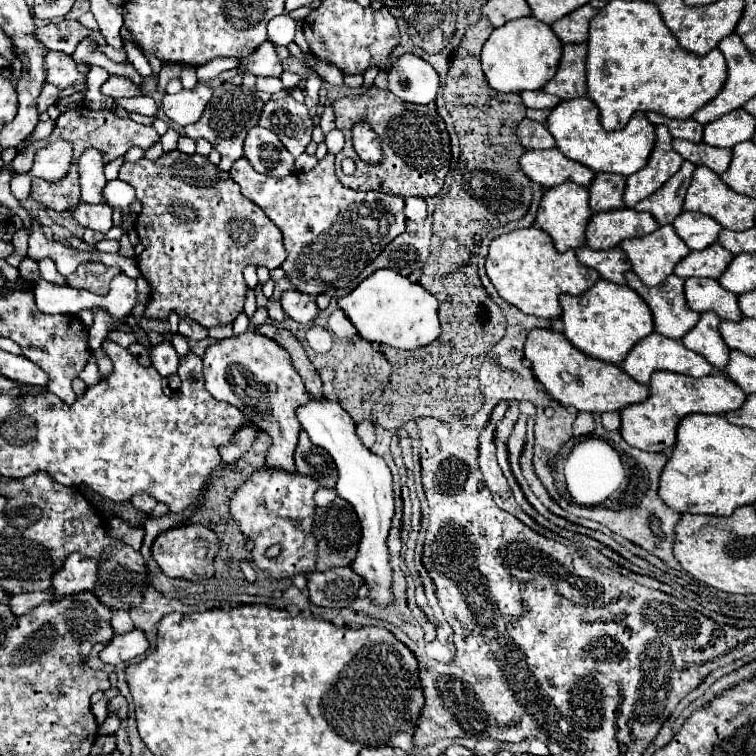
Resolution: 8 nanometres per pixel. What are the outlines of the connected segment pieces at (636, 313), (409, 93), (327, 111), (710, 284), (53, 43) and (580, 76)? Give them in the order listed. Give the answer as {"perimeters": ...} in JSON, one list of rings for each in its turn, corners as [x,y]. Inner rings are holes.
{"perimeters":[[[[597,280],[583,294],[561,294],[559,304],[563,308],[563,334],[581,352],[591,358],[621,364],[627,352],[645,336],[653,332],[653,318],[643,298],[629,286],[613,284],[609,280]]],[[[407,52],[389,70],[389,90],[403,102],[429,104],[435,100],[439,74],[423,58]]],[[[325,106],[323,108],[323,114],[321,114],[321,130],[323,130],[323,134],[327,134],[327,132],[331,132],[333,128],[335,128],[335,114],[333,114],[333,106]]],[[[687,278],[685,280],[685,298],[691,310],[695,312],[715,312],[721,320],[741,320],[741,310],[737,306],[737,296],[719,286],[717,280]]],[[[61,20],[59,24],[53,22],[53,24],[45,26],[45,28],[36,29],[35,36],[45,46],[49,46],[51,50],[65,50],[67,54],[71,54],[77,48],[77,44],[83,38],[87,38],[87,36],[91,36],[93,40],[97,40],[101,46],[107,44],[99,32],[93,32],[93,30],[85,28],[77,20]]],[[[563,44],[563,56],[553,80],[549,80],[543,90],[559,96],[561,100],[585,96],[585,44]]]]}

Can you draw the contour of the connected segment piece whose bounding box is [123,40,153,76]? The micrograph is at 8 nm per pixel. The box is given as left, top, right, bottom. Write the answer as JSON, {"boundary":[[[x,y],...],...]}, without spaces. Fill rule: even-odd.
{"boundary":[[[123,40],[123,44],[125,44],[125,52],[127,52],[127,58],[129,58],[129,64],[131,64],[141,76],[151,76],[151,74],[153,74],[153,72],[151,72],[151,66],[149,66],[145,54],[135,46],[135,42]]]}

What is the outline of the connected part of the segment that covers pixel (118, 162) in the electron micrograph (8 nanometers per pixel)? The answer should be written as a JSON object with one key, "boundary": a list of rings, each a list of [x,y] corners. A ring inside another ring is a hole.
{"boundary":[[[119,157],[110,164],[104,166],[104,173],[107,181],[112,181],[118,178],[119,170],[124,164],[124,157]]]}

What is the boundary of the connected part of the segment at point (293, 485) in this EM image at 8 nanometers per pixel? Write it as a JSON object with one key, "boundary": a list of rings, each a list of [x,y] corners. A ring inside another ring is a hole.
{"boundary":[[[259,470],[253,474],[231,498],[231,516],[239,524],[245,538],[255,542],[253,562],[261,568],[269,578],[293,578],[299,572],[313,572],[315,568],[315,552],[317,542],[313,538],[313,514],[315,502],[313,494],[319,484],[301,474],[289,474],[281,470]],[[279,544],[281,552],[277,558],[267,558],[265,552]]]}

